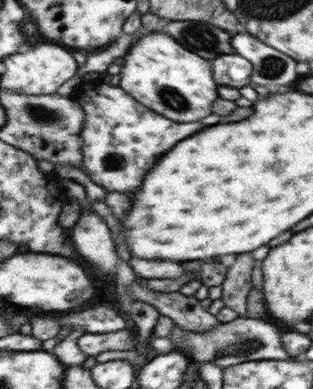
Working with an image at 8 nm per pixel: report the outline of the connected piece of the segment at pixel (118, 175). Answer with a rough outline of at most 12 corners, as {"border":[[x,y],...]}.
{"border":[[82,84],[84,165],[105,191],[147,171],[201,123],[175,123],[120,85]]}

